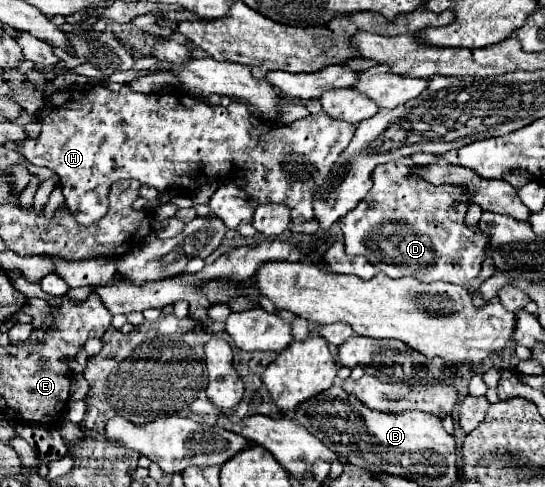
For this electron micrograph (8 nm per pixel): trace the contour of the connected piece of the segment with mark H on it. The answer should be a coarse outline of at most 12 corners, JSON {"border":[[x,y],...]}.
{"border":[[129,86],[57,92],[17,142],[81,224],[109,186],[229,180],[313,220],[355,132]]}

